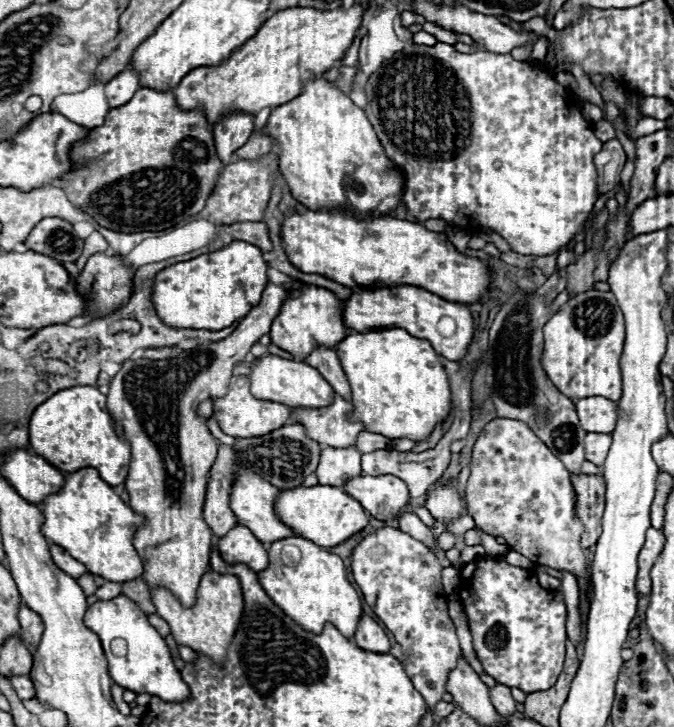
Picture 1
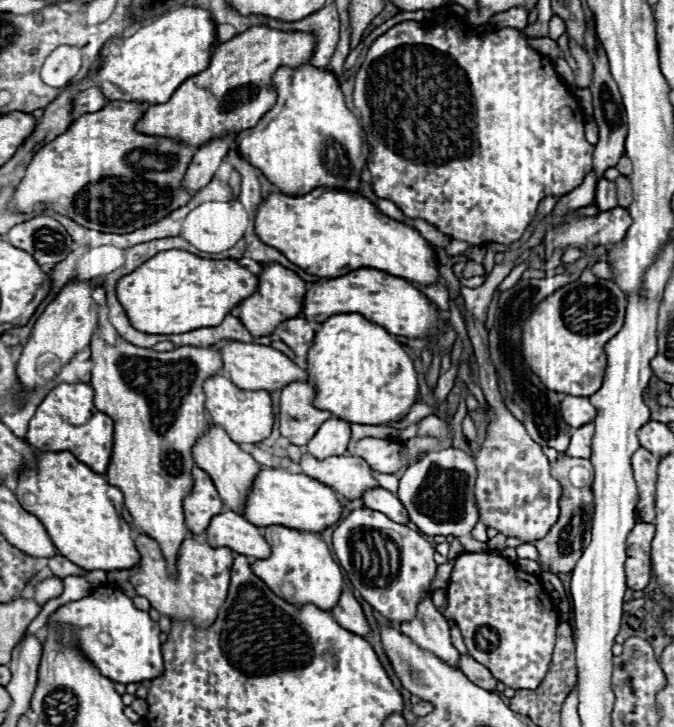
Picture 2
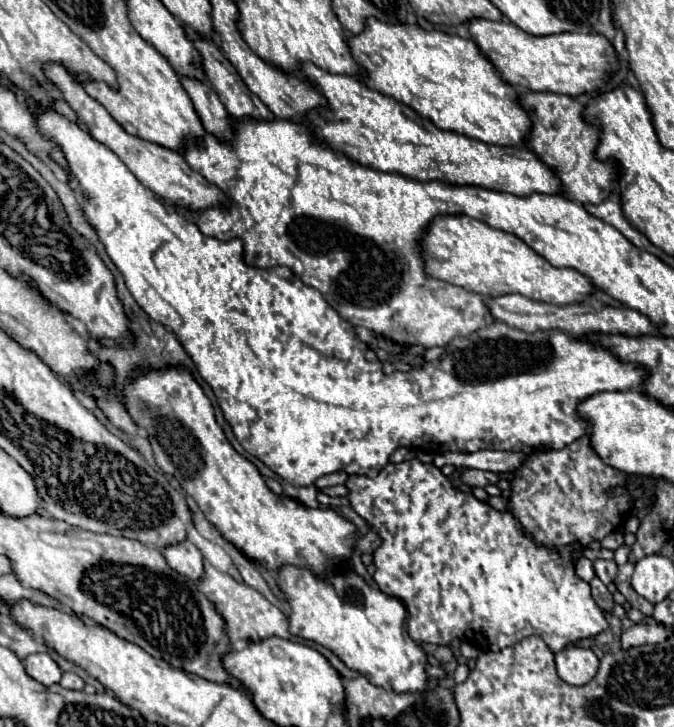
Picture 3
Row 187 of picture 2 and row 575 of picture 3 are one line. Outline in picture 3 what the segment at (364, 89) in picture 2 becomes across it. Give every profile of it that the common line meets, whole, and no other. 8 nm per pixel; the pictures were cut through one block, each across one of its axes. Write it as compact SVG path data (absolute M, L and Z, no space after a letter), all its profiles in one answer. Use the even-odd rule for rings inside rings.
M418 458L394 464L390 462L374 480L370 480L368 476L360 476L360 474L350 474L346 480L346 488L348 488L348 500L352 504L352 508L378 532L378 536L382 538L380 548L374 552L374 580L378 584L378 588L388 594L394 596L398 600L404 602L406 610L408 610L408 634L414 642L418 644L450 644L454 638L460 640L468 640L474 646L478 646L480 650L502 650L506 646L512 646L516 642L520 642L526 636L540 636L548 648L552 652L560 652L562 648L566 648L572 642L596 636L600 632L604 632L608 628L608 622L604 618L604 612L598 608L598 604L592 600L590 594L590 584L580 580L576 576L576 558L574 552L580 552L582 546L576 544L566 544L564 548L544 548L544 544L536 544L536 540L532 540L532 536L528 536L524 532L524 528L520 528L520 522L510 514L510 512L498 512L494 510L488 502L480 502L474 494L464 494L458 488L452 486L450 478L444 476L440 472L440 468L436 468L434 464L424 464Z

